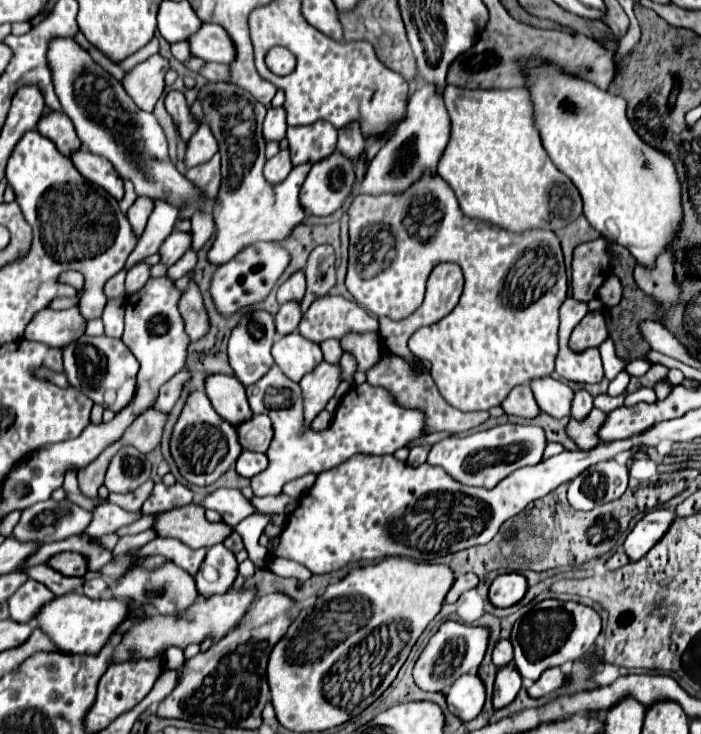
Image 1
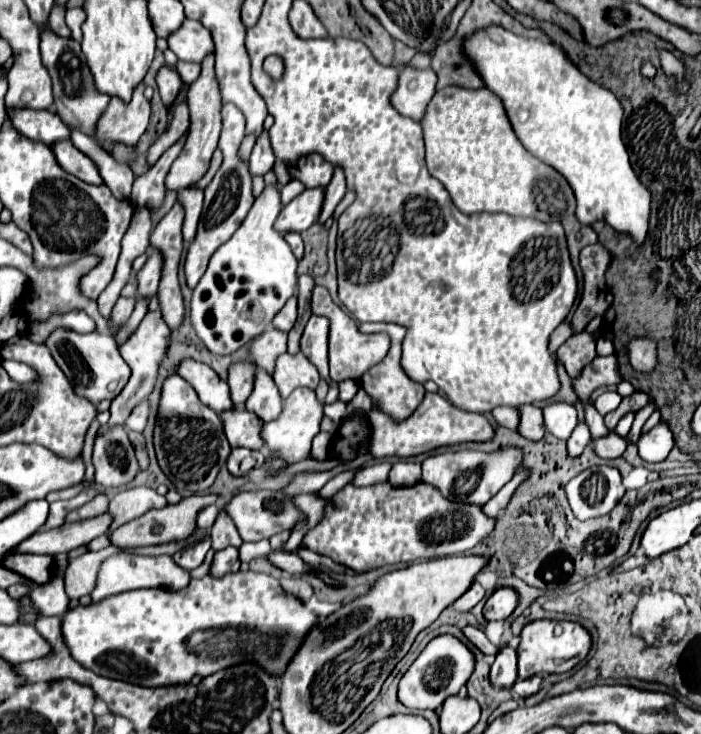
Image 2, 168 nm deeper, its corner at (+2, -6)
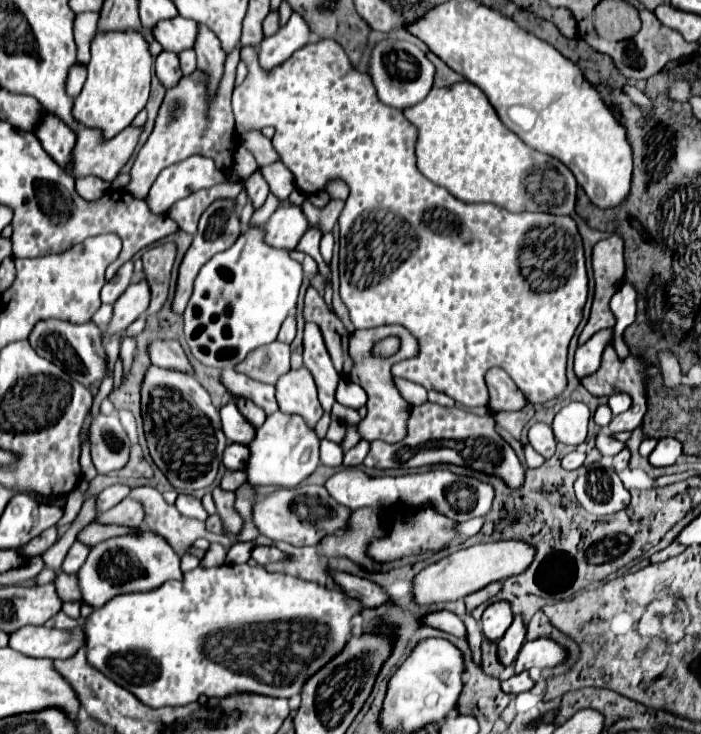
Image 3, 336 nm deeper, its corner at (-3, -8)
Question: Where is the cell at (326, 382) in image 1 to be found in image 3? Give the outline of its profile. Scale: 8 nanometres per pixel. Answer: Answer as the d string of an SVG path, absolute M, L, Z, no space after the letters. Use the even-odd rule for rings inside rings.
M274 412L266 422L256 430L254 442L250 442L250 460L246 464L248 484L252 486L282 486L294 488L304 478L308 478L318 468L318 444L320 438L302 418L296 414Z

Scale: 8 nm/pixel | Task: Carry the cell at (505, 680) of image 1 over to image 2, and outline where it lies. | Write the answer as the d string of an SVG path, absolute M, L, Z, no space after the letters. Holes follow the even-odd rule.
M511 646L499 648L495 662L491 666L491 680L493 686L511 688L517 680L517 652Z

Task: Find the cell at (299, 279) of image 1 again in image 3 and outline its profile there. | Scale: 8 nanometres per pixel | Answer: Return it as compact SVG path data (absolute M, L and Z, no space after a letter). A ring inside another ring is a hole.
M288 316L280 328L280 334L278 334L278 340L280 342L292 342L296 336L296 316Z

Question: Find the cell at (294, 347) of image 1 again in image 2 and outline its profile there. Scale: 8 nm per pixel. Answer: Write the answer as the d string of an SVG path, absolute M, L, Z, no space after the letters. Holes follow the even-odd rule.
M301 352L297 356L279 356L273 380L279 388L281 398L287 398L295 388L315 390L319 384L317 370L313 368L313 364L309 364L309 360L305 360L305 356L301 356Z

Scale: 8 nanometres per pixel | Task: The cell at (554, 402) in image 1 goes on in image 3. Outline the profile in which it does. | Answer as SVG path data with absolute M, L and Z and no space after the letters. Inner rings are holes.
M570 402L556 414L552 422L556 440L570 446L582 444L588 432L588 420L590 420L588 406L582 402Z

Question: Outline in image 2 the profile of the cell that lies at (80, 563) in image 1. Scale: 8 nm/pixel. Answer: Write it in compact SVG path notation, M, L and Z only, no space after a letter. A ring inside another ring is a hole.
M9 554L1 560L1 564L7 570L13 570L21 574L23 578L35 582L35 584L45 584L53 572L53 558L51 556L39 556L39 554Z

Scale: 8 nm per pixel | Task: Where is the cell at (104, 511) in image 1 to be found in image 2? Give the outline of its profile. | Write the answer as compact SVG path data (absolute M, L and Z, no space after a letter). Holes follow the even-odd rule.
M127 488L127 490L121 490L121 492L117 492L113 498L111 498L111 502L109 502L109 512L113 512L113 524L111 524L111 528L115 528L115 526L121 526L121 524L125 524L125 522L131 522L131 520L135 520L135 518L139 518L143 512L147 512L147 510L153 510L153 508L165 508L167 506L167 500L165 500L165 496L159 496L153 488Z

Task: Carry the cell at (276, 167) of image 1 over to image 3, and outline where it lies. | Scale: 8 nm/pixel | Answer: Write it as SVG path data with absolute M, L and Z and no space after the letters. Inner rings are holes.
M250 226L250 230L240 234L228 250L210 258L194 282L194 294L184 310L184 336L196 360L210 368L234 368L254 348L274 342L282 322L296 308L296 298L302 284L302 264L292 260L288 250L268 246L264 236L264 226Z

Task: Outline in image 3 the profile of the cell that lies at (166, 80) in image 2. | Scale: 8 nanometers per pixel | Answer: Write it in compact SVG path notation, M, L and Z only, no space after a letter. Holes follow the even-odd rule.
M162 52L158 58L156 58L156 76L158 80L162 82L162 86L168 90L170 86L176 86L182 78L182 72L180 72L180 66L178 66L178 56L172 54L172 52Z

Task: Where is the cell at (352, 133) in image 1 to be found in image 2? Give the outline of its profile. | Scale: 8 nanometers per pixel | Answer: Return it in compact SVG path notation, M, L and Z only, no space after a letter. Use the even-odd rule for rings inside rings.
M335 168L335 176L331 180L331 184L325 188L325 198L323 198L323 206L321 206L321 214L317 218L319 224L323 224L335 210L335 206L339 204L339 200L345 194L345 176L341 172L341 168Z

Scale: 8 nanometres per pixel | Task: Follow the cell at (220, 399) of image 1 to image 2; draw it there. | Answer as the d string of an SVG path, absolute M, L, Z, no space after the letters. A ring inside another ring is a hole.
M185 358L177 366L177 374L185 378L199 394L201 402L213 408L217 414L223 410L233 408L233 402L229 400L229 386L223 382L215 370L211 370L207 364Z

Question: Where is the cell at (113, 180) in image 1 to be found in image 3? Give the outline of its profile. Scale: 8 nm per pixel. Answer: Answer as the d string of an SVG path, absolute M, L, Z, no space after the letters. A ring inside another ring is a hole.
M46 112L36 128L36 136L44 150L66 170L66 166L70 166L70 150L74 150L76 134L66 124L62 124L60 118Z

